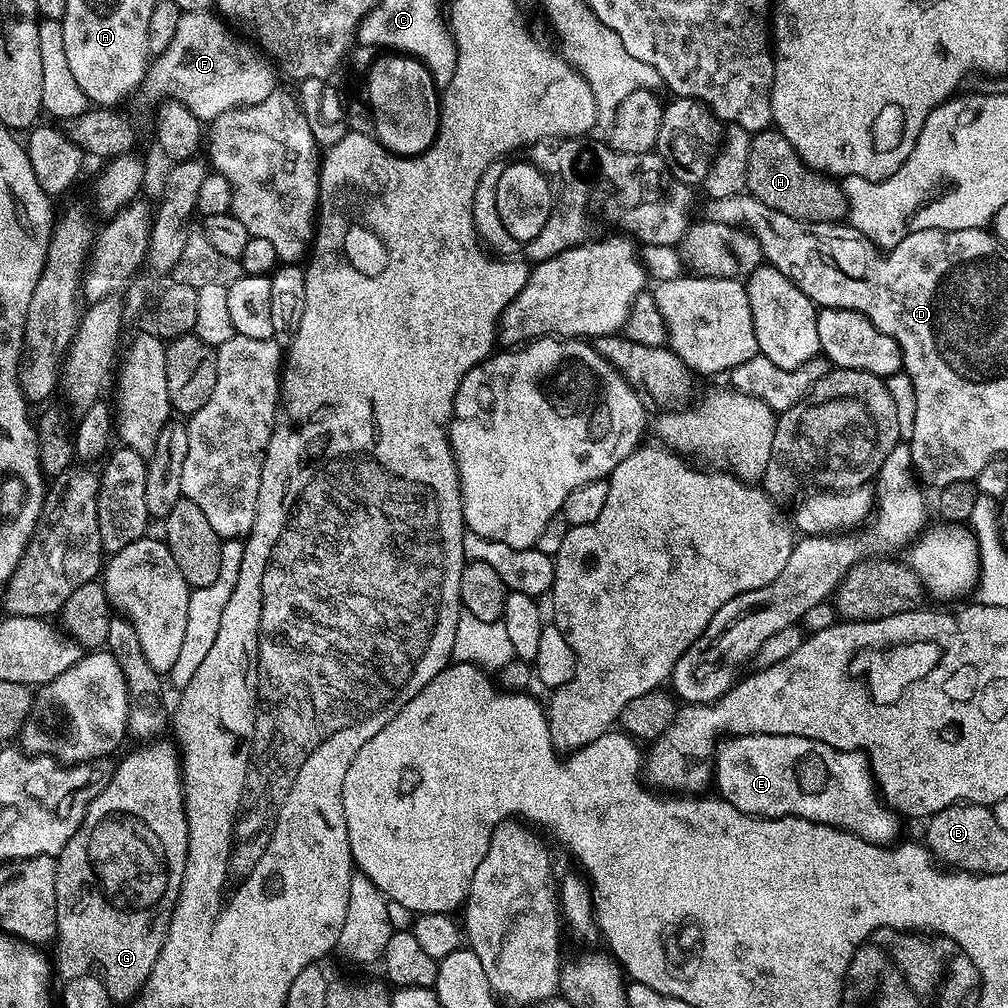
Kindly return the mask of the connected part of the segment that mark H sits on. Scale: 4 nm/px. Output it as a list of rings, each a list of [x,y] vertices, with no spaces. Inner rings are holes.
[[[775,130],[752,136],[746,192],[758,198],[758,202],[774,210],[782,210],[782,214],[790,214],[790,218],[795,220],[834,224],[843,221],[848,214],[848,200],[844,197],[843,187],[833,177],[809,166],[796,153],[794,146],[786,142],[784,135]]]

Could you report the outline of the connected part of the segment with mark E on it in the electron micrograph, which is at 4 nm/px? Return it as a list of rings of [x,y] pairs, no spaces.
[[[756,734],[754,736],[728,736],[721,739],[714,749],[714,788],[717,788],[715,791],[718,793],[719,799],[730,802],[738,810],[742,810],[745,816],[762,816],[765,818],[801,816],[819,824],[829,824],[835,828],[840,828],[844,832],[849,832],[866,842],[874,842],[875,844],[891,845],[897,839],[895,836],[899,834],[900,823],[902,823],[901,817],[882,799],[878,791],[878,785],[872,775],[872,766],[868,763],[868,757],[863,752],[843,752],[834,746],[826,746],[826,742],[818,742],[801,736]]]

